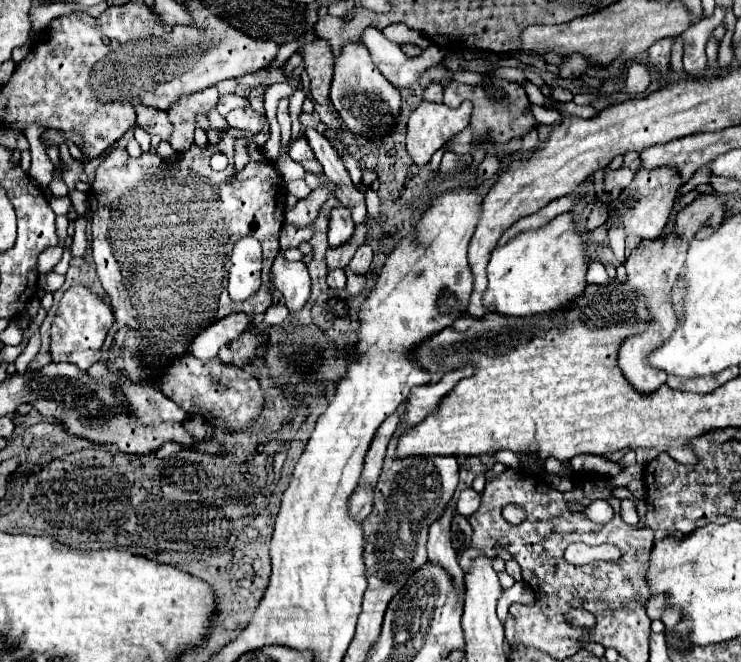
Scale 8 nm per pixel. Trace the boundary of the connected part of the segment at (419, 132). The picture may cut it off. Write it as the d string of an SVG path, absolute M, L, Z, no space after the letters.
M422 101L414 113L410 115L410 121L408 121L408 133L406 133L406 149L412 157L412 161L418 165L418 167L424 167L432 155L454 135L458 135L460 131L464 131L470 123L470 117L472 117L472 103L470 101L464 101L458 109L450 109L448 105L444 103L430 103L430 101Z

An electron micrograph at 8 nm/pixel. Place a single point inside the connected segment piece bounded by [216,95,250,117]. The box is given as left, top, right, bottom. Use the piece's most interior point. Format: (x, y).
(226, 103)

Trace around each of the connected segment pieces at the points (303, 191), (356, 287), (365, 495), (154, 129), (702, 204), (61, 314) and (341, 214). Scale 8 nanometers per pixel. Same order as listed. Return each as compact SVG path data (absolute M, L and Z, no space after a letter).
M300 179L300 181L292 181L292 183L288 183L286 189L288 189L290 195L294 195L294 197L298 197L298 199L306 199L306 197L312 193L312 189L310 189L302 179Z
M346 267L346 275L348 275L348 285L346 285L348 293L360 293L364 289L364 285L366 285L364 275L354 273L350 267Z
M358 487L350 501L350 513L356 521L364 521L374 507L374 487Z
M136 105L134 109L136 109L138 123L144 131L148 131L150 135L160 135L162 139L170 139L172 123L168 121L166 111L160 111L154 107L144 107L144 105Z
M700 195L696 197L688 209L684 209L678 215L676 231L682 239L692 241L696 233L704 227L704 223L710 221L712 227L718 227L724 221L724 201L716 195Z
M82 285L70 287L64 293L52 323L52 343L50 343L52 361L54 363L68 361L78 365L82 371L86 371L90 365L100 361L102 345L112 325L114 325L114 315L96 293L92 293L88 287L82 287Z
M336 205L330 211L330 223L328 223L328 243L330 247L342 245L344 241L348 241L354 233L354 221L350 215L350 209L346 205Z

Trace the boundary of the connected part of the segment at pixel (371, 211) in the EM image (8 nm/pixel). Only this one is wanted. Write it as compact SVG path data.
M374 189L366 191L366 209L368 209L368 215L372 219L380 217L380 201L378 201L378 195L376 195Z

